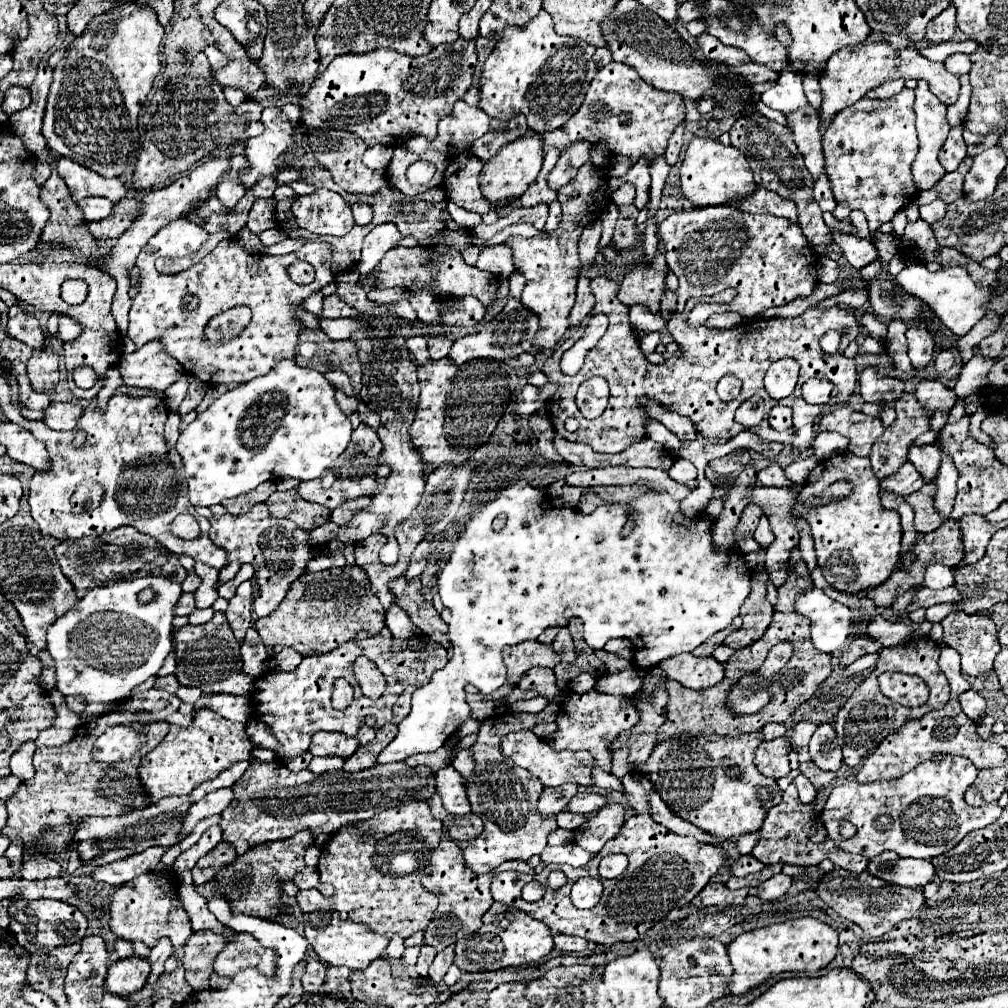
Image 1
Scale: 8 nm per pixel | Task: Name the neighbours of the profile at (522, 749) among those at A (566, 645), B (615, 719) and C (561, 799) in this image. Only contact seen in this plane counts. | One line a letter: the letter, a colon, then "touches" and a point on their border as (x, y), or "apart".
A: apart
B: touches (572, 750)
C: touches (561, 785)

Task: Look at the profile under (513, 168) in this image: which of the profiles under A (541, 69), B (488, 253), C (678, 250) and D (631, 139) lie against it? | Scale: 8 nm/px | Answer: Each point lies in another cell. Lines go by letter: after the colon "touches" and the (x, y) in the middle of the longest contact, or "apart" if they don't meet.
A: touches (536, 132)
B: apart
C: apart
D: touches (542, 143)

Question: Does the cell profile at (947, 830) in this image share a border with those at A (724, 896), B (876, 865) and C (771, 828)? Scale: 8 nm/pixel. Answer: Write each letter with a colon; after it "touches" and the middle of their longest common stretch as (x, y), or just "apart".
A: apart
B: touches (900, 855)
C: touches (846, 851)

